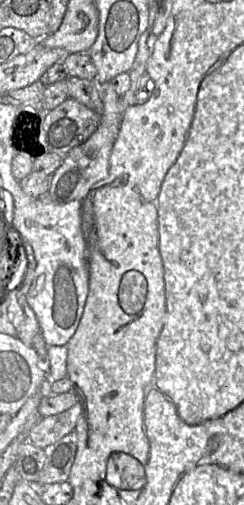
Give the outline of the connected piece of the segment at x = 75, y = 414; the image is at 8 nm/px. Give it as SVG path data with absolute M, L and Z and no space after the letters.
M77 402L73 407L62 413L40 418L29 431L28 440L42 449L54 444L65 435L74 431L81 411L82 405Z

